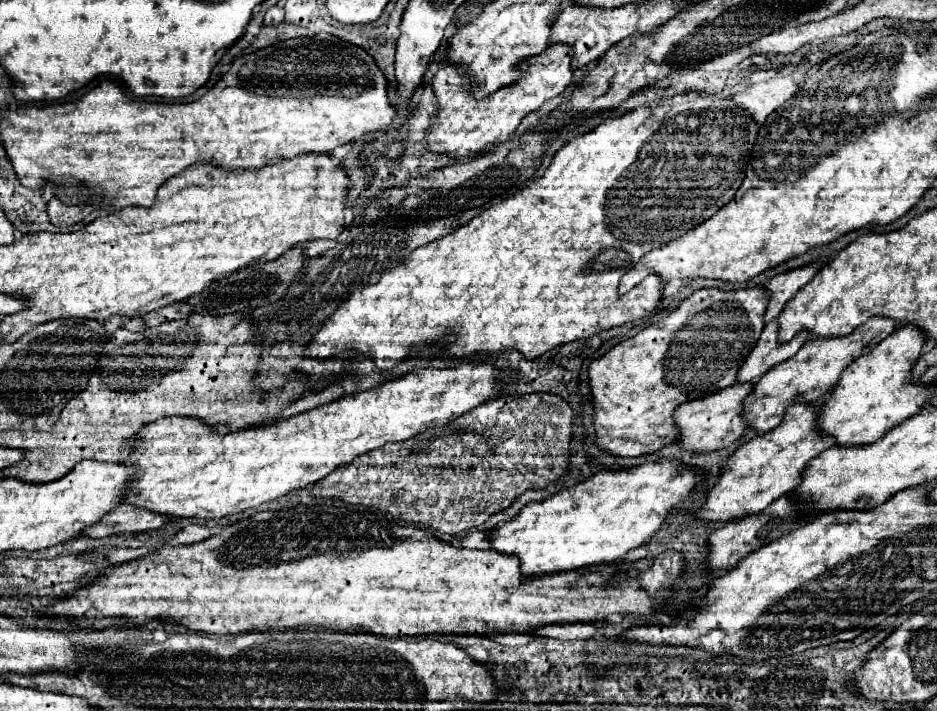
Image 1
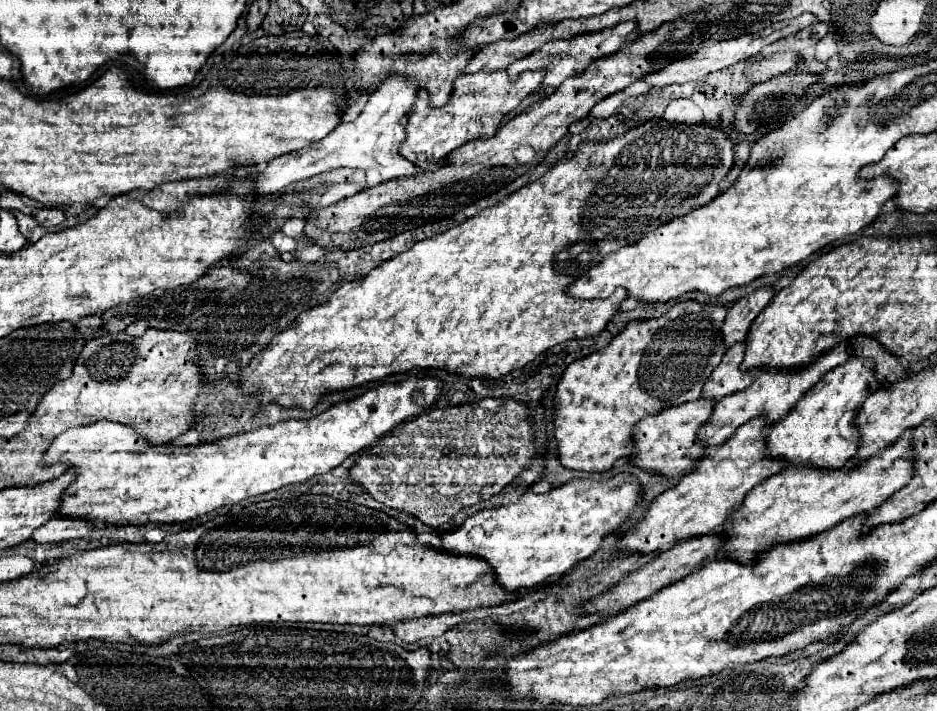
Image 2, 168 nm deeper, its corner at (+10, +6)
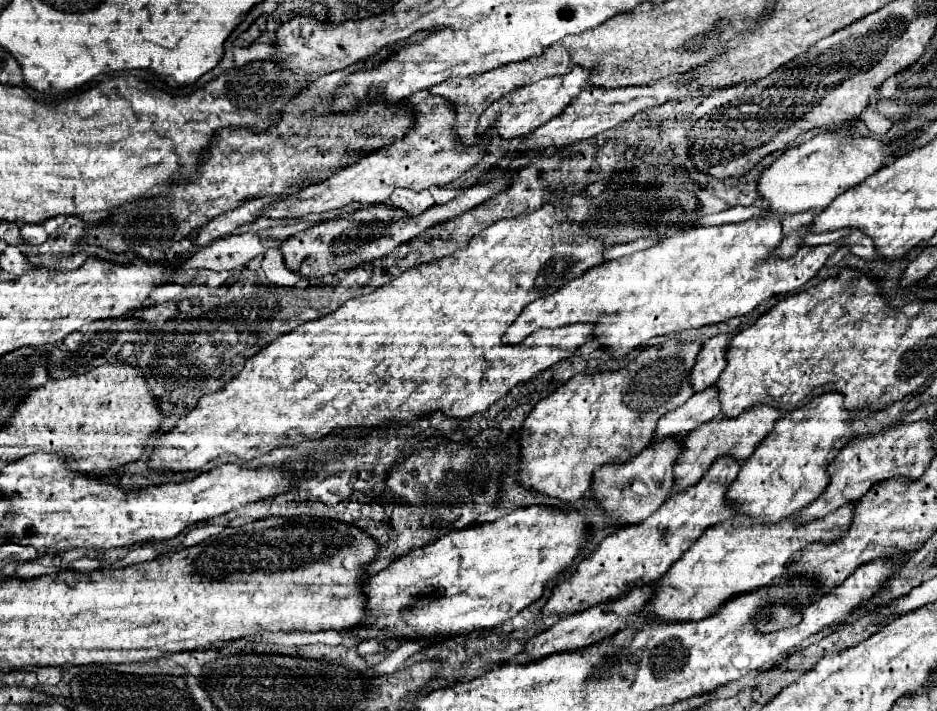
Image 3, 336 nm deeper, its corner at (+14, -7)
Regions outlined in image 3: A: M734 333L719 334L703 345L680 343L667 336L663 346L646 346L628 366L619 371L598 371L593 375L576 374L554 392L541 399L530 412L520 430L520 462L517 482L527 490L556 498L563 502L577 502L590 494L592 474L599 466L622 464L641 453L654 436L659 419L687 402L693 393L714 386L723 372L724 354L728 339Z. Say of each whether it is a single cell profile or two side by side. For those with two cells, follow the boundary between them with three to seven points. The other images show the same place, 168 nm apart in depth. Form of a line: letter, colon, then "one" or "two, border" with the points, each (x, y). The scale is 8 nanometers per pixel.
A: two, border (702, 345), (690, 369), (689, 381), (694, 392)

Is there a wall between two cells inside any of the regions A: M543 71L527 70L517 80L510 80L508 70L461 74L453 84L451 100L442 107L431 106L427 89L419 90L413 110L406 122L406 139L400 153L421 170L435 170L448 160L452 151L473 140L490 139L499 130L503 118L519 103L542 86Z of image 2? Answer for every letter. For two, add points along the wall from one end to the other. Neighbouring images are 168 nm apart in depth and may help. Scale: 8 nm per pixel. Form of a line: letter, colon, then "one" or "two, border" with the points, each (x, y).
A: one

